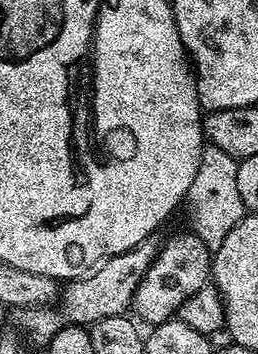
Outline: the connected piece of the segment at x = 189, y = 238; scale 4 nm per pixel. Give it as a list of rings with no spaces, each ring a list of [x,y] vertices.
[[[186,231],[184,235],[178,235],[168,241],[166,239],[152,261],[151,267],[147,269],[142,283],[139,284],[138,291],[135,292],[132,308],[135,316],[141,322],[144,320],[150,323],[149,326],[152,327],[173,318],[179,312],[182,303],[209,282],[211,278],[211,254],[211,250],[207,248],[195,233]]]

